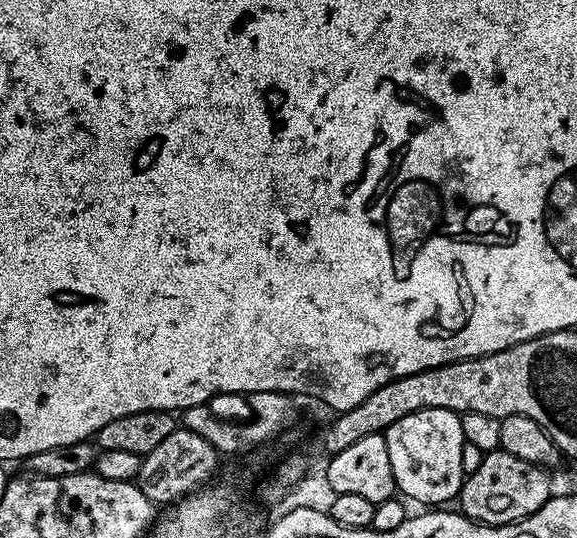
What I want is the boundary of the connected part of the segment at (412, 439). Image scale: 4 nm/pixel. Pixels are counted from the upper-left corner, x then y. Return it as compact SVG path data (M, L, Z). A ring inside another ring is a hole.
M448 409L413 411L413 415L405 415L389 426L385 436L395 487L400 494L404 493L404 498L412 497L420 501L423 507L443 507L458 498L465 480L461 467L464 439L460 414Z

